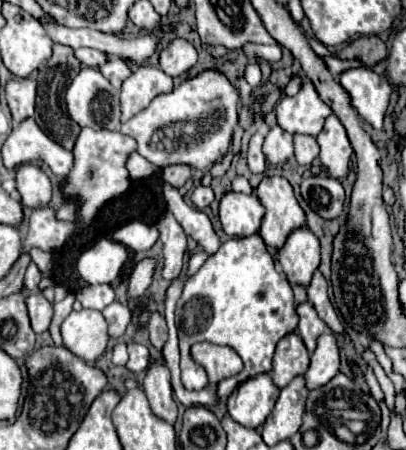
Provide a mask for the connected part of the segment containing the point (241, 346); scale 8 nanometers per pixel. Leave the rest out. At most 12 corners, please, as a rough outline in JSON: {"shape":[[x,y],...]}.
{"shape":[[259,234],[231,238],[185,284],[175,312],[181,382],[207,386],[195,342],[233,348],[225,400],[269,372],[295,332],[285,274]]}

